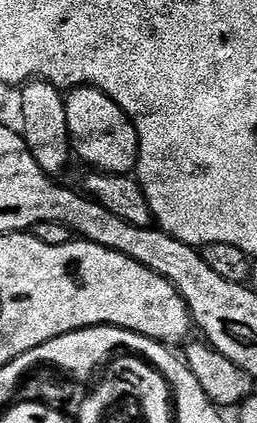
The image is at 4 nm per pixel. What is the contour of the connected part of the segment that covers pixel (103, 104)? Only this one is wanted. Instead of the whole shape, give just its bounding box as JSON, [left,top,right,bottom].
[65,88,140,176]

